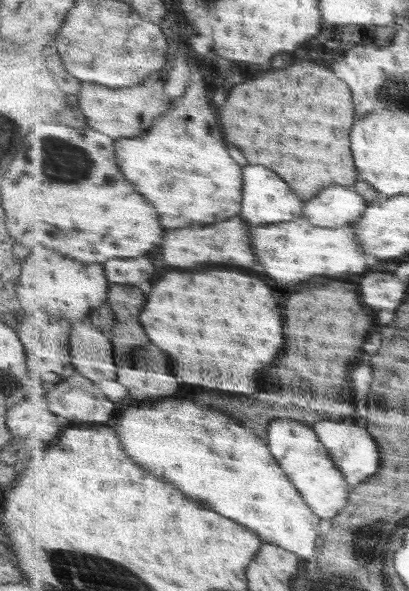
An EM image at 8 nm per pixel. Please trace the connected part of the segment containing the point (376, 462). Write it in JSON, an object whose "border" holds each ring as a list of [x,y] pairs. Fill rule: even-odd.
{"border":[[[321,422],[317,424],[317,434],[333,450],[341,470],[349,474],[349,484],[359,486],[381,468],[381,450],[367,428],[347,422]]]}

